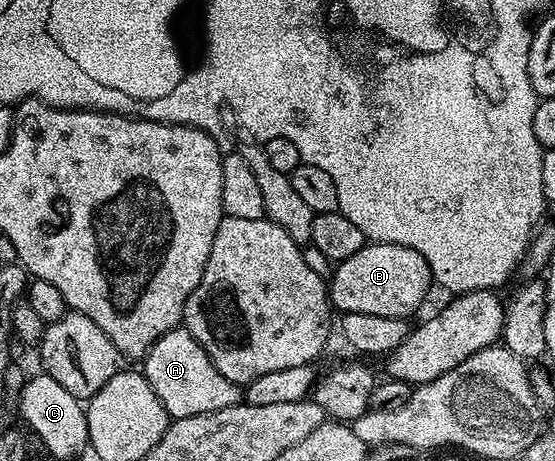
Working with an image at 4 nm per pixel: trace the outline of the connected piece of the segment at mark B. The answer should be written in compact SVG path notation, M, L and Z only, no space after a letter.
M369 244L362 251L354 251L350 259L339 262L330 278L330 305L333 310L340 309L341 314L361 313L362 315L382 315L383 317L411 318L411 313L428 297L428 288L434 282L430 267L424 264L418 251L401 245Z

